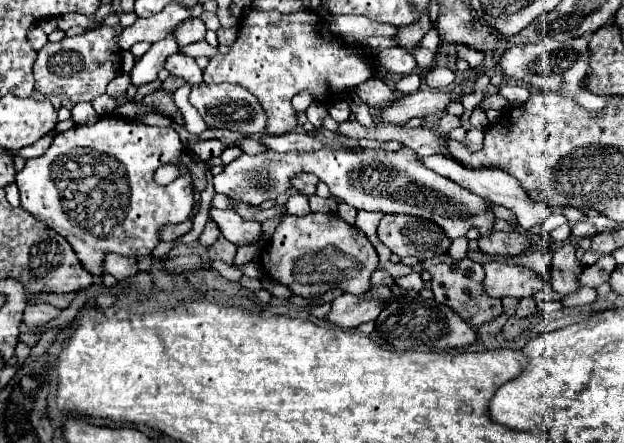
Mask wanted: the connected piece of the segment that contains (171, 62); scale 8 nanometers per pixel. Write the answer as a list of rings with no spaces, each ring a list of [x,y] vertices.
[[[180,52],[166,59],[165,68],[170,74],[184,78],[188,84],[200,84],[202,82],[202,70],[198,67],[195,59]]]

